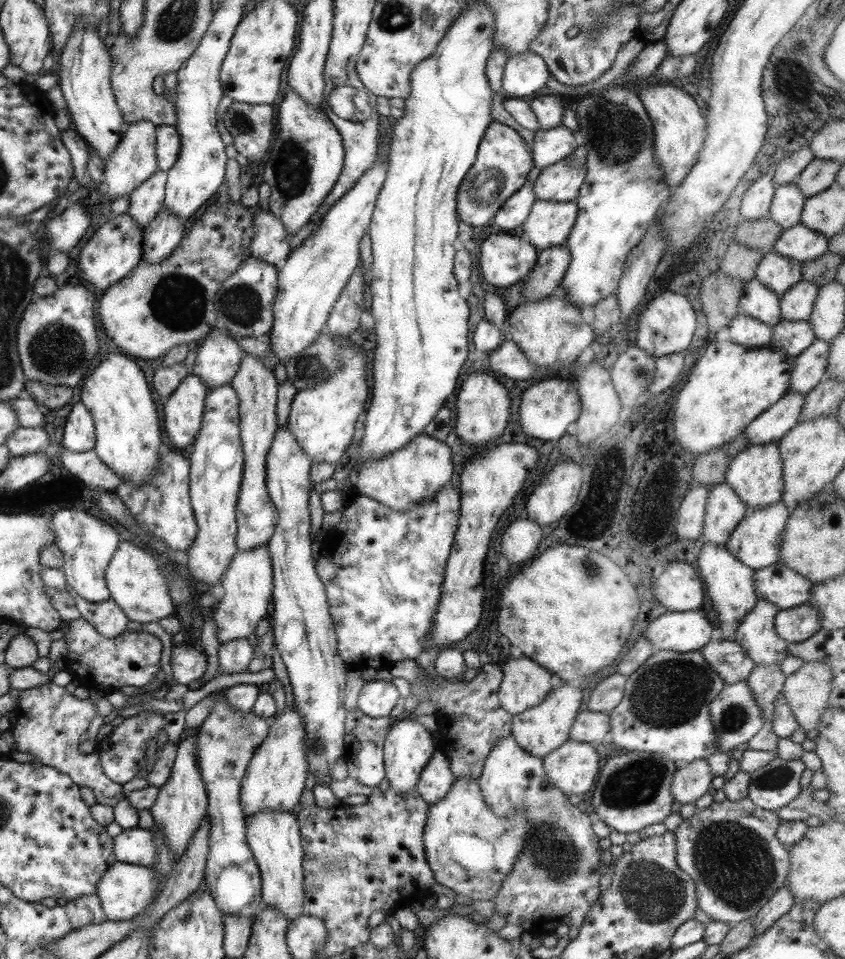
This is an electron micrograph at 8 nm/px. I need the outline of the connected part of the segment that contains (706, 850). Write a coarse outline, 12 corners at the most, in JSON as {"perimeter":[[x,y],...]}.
{"perimeter":[[745,797],[675,828],[675,863],[711,921],[785,887],[780,821]]}

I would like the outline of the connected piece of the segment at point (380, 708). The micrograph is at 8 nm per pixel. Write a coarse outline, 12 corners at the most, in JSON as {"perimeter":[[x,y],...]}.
{"perimeter":[[391,681],[361,687],[356,707],[369,718],[389,717],[400,704]]}

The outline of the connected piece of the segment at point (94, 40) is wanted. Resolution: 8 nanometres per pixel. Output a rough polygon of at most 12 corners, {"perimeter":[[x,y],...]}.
{"perimeter":[[81,20],[59,53],[73,129],[103,161],[124,131],[111,58]]}

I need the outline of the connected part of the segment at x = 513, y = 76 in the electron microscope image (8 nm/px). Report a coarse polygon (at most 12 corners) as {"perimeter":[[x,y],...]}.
{"perimeter":[[537,54],[507,59],[502,90],[530,99],[549,78]]}

